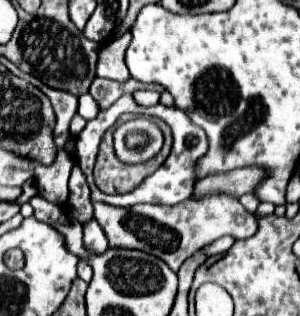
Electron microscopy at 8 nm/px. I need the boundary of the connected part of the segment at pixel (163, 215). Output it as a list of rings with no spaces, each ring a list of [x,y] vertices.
[[[213,194],[209,198],[189,198],[177,206],[159,204],[137,204],[131,208],[115,208],[109,204],[95,202],[95,218],[109,238],[113,248],[137,248],[161,258],[173,272],[193,256],[197,250],[205,248],[221,236],[233,236],[235,240],[249,238],[257,232],[257,220],[249,214],[237,198],[225,194]]]

